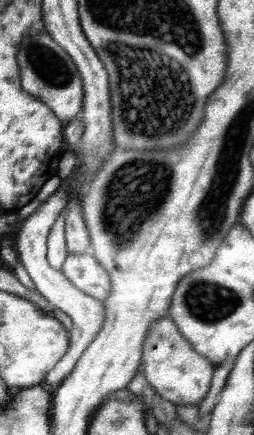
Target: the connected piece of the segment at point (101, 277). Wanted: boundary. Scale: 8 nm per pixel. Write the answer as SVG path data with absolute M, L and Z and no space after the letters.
M91 252L87 254L66 255L61 273L82 293L104 301L112 292L108 273L94 259Z

